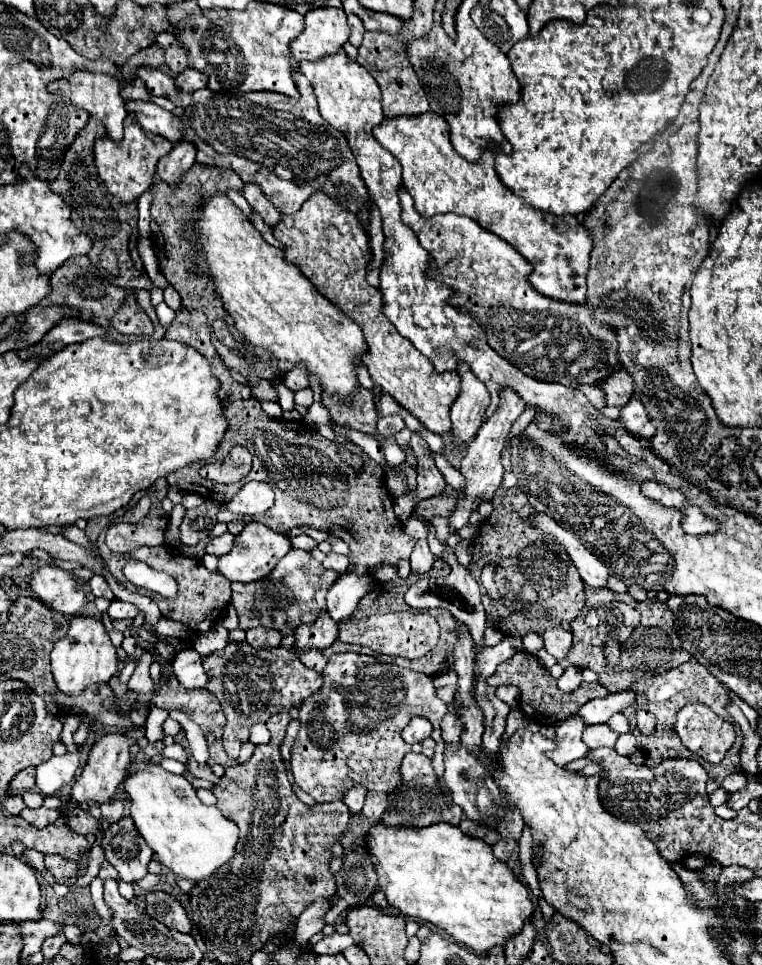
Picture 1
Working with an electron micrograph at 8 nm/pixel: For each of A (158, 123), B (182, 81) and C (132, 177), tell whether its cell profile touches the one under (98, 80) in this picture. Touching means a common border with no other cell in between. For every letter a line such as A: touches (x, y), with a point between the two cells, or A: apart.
A: touches (125, 108)
B: apart
C: touches (122, 132)

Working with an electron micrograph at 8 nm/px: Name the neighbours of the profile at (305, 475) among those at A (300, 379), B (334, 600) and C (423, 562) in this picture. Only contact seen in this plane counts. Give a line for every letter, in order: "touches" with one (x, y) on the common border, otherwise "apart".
A: apart
B: touches (358, 574)
C: touches (413, 549)

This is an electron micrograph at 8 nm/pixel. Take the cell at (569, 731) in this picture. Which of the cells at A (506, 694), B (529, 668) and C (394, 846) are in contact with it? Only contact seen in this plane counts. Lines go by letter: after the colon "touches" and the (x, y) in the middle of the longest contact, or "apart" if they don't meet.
A: apart
B: touches (561, 720)
C: apart

